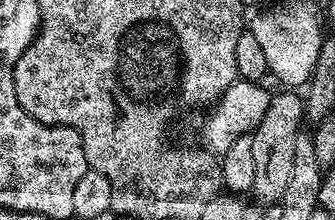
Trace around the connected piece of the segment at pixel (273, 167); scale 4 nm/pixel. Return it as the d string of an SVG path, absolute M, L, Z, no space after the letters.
M296 92L280 93L284 94L272 94L266 116L262 116L262 120L251 133L254 144L254 184L250 194L260 204L278 204L282 201L290 172L293 171L294 142L302 131L300 122L305 121L303 97Z

